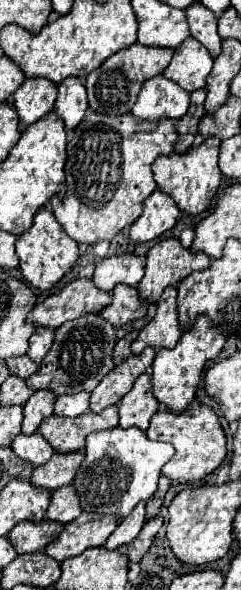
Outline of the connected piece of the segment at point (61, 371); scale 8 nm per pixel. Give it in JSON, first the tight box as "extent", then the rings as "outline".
{"extent":[25,313,115,397],"outline":[[[91,313],[79,317],[77,321],[69,321],[61,325],[61,329],[57,329],[55,343],[51,351],[45,355],[45,361],[41,363],[37,375],[27,377],[25,383],[35,391],[47,389],[55,397],[73,395],[81,391],[91,393],[97,387],[97,383],[113,369],[111,361],[113,347],[115,347],[115,329],[111,325],[105,325],[99,313]]]}

